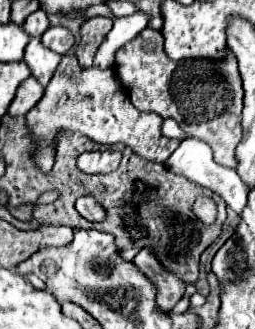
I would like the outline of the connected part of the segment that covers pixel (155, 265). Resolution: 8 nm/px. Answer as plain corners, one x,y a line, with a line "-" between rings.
142,249
134,263
148,275
148,279
158,287
158,307
162,311
170,311
182,297
186,291
186,283
180,281
180,277
168,273
160,261
156,261
156,255
152,253
152,249

